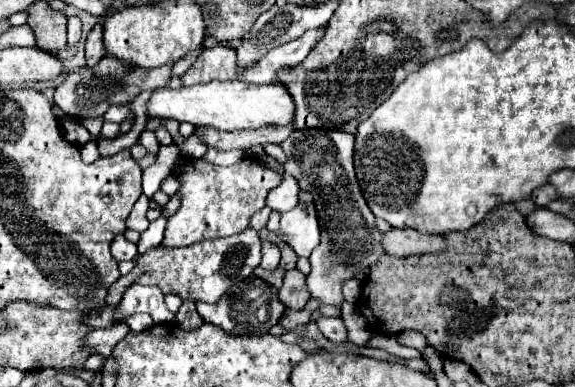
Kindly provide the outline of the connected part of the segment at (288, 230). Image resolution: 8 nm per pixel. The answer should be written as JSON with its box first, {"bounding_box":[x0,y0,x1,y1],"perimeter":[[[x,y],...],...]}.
{"bounding_box":[275,203,321,257],"perimeter":[[[299,203],[295,209],[281,215],[281,229],[275,233],[293,247],[297,257],[309,257],[319,245],[321,229],[313,203]]]}

